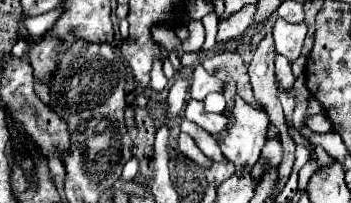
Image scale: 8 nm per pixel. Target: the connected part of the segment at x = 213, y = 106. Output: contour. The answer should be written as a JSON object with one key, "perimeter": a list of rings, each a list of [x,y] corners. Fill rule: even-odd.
{"perimeter":[[[210,93],[204,99],[204,108],[207,112],[224,113],[226,102],[220,93]]]}

